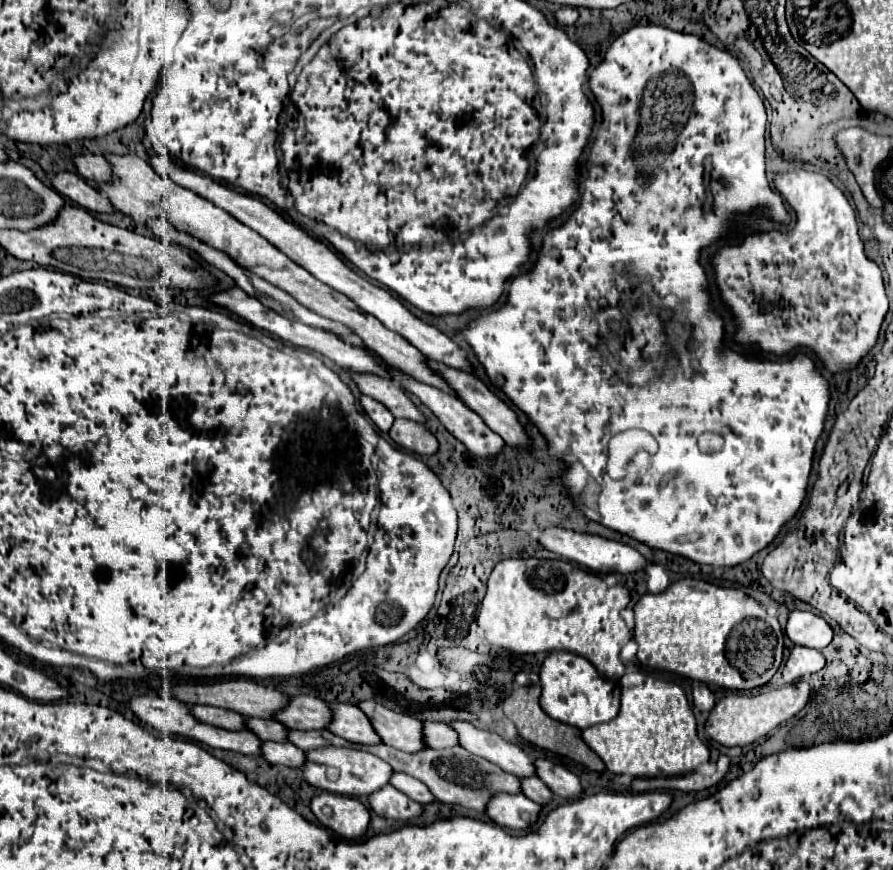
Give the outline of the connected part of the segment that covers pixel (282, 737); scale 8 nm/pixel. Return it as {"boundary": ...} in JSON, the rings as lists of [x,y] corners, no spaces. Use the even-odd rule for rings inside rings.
{"boundary":[[[245,718],[245,728],[253,730],[263,742],[273,740],[273,742],[287,742],[287,728],[271,718]]]}

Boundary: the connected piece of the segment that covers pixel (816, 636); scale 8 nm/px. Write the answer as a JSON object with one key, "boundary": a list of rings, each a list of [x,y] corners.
{"boundary":[[[791,612],[787,622],[787,636],[797,646],[823,650],[833,640],[831,626],[813,612]]]}

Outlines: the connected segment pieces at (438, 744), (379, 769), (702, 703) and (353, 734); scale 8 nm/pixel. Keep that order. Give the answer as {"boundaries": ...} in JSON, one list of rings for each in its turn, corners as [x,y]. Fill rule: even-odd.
{"boundaries":[[[[423,720],[423,730],[425,730],[425,746],[427,748],[451,748],[457,746],[457,732],[445,726],[443,722],[431,722]]],[[[325,746],[317,750],[305,752],[307,760],[303,764],[303,778],[315,788],[343,794],[343,796],[369,796],[371,792],[383,788],[389,778],[391,778],[391,766],[383,762],[381,758],[369,754],[369,752],[359,752],[353,748],[343,748],[343,746]]],[[[705,684],[693,688],[693,706],[699,712],[709,712],[715,706],[715,696],[713,696],[713,692]]],[[[331,702],[333,706],[333,722],[329,722],[327,730],[357,744],[375,744],[381,742],[377,732],[373,730],[369,718],[353,704]]]]}

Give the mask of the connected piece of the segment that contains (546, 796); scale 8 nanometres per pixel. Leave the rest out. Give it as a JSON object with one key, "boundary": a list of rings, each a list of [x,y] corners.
{"boundary":[[[533,776],[533,778],[519,778],[519,782],[521,782],[521,792],[529,800],[533,800],[537,804],[545,804],[545,802],[551,800],[551,790],[537,776]]]}

